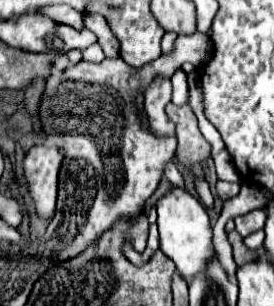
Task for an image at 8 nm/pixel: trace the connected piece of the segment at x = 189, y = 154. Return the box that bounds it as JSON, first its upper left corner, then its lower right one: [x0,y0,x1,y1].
[166,105,210,175]

